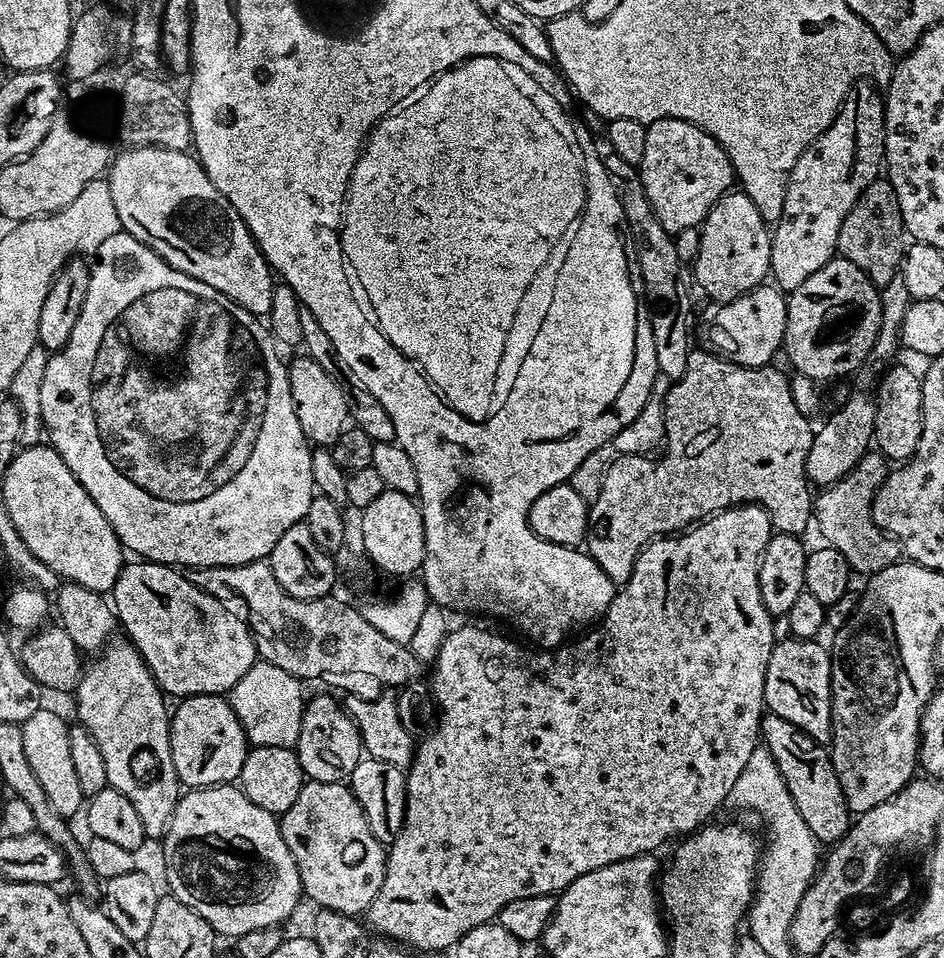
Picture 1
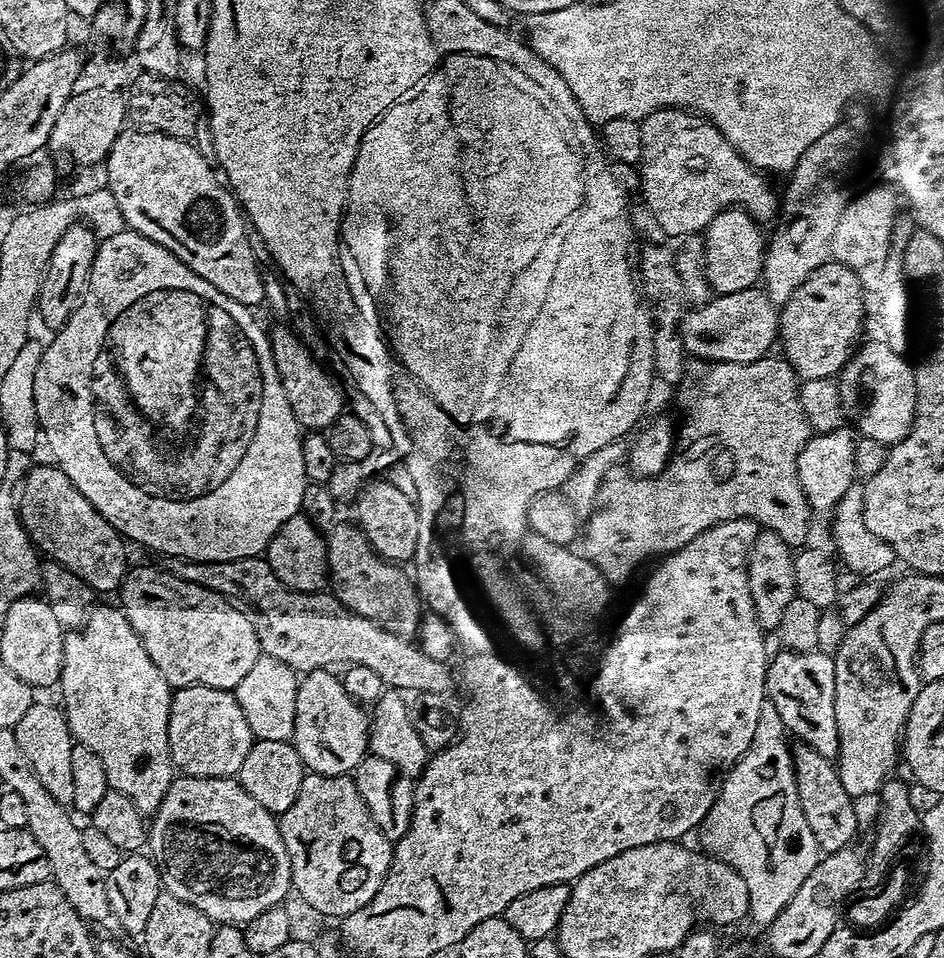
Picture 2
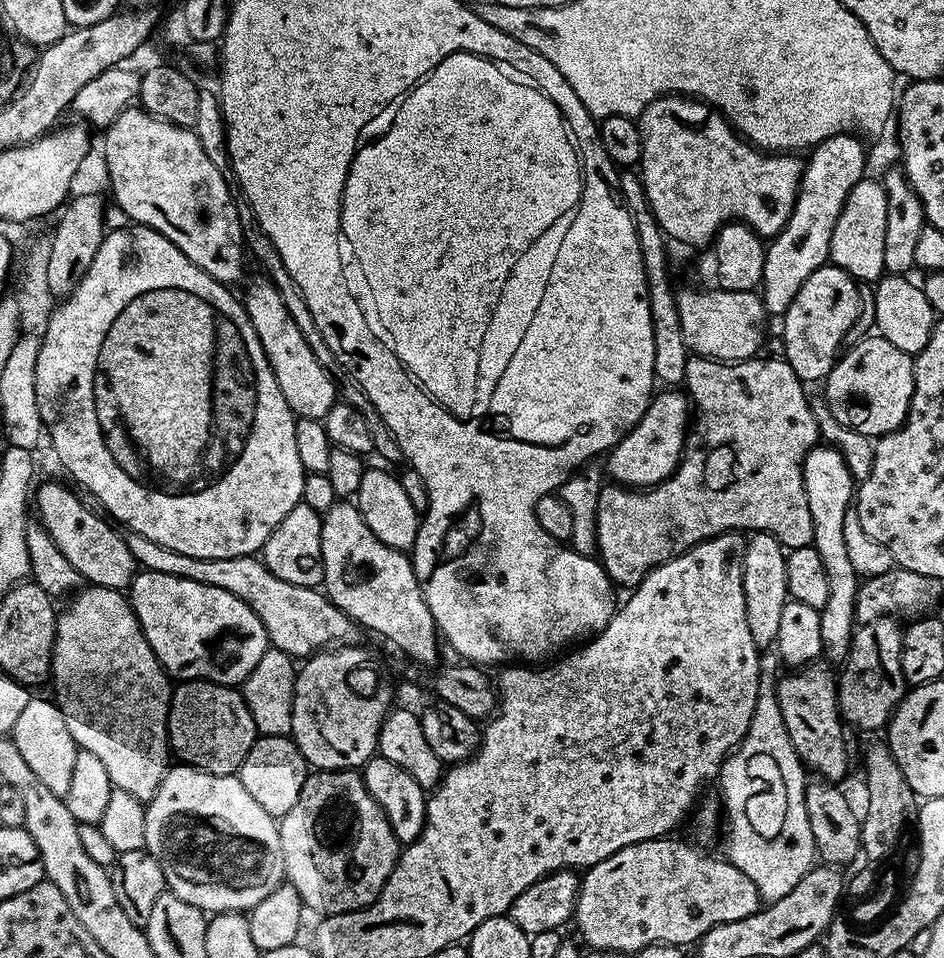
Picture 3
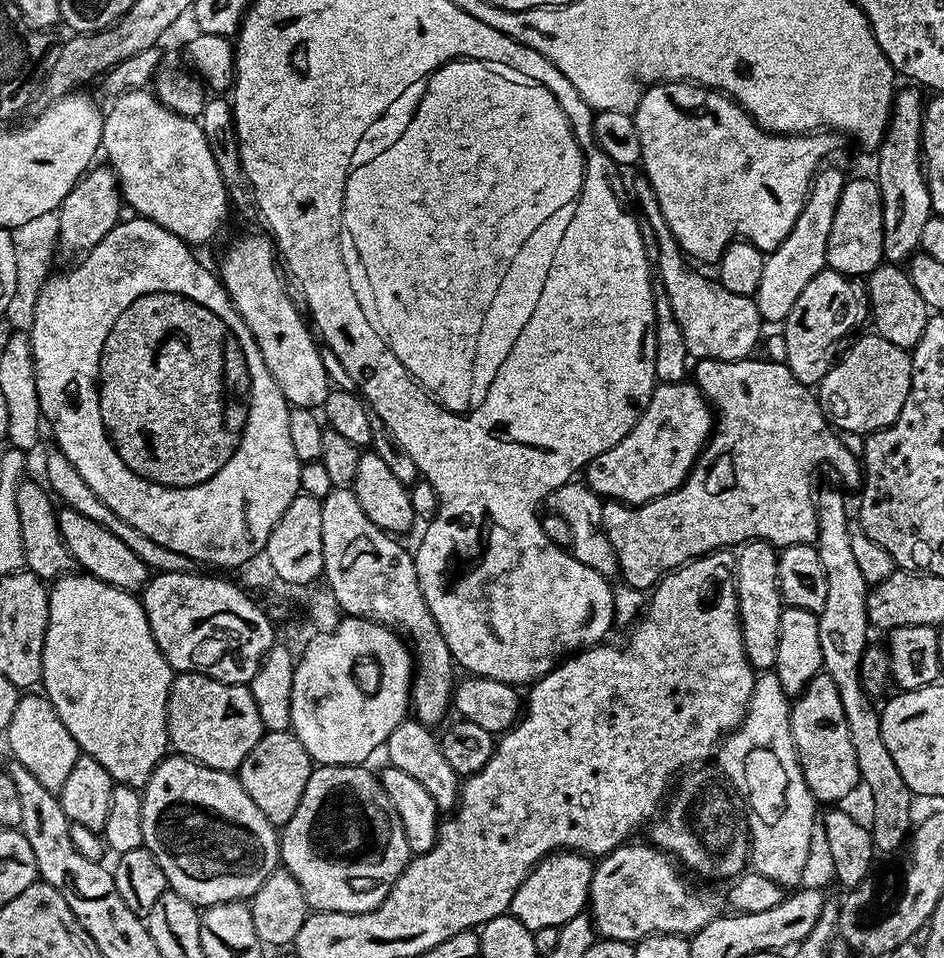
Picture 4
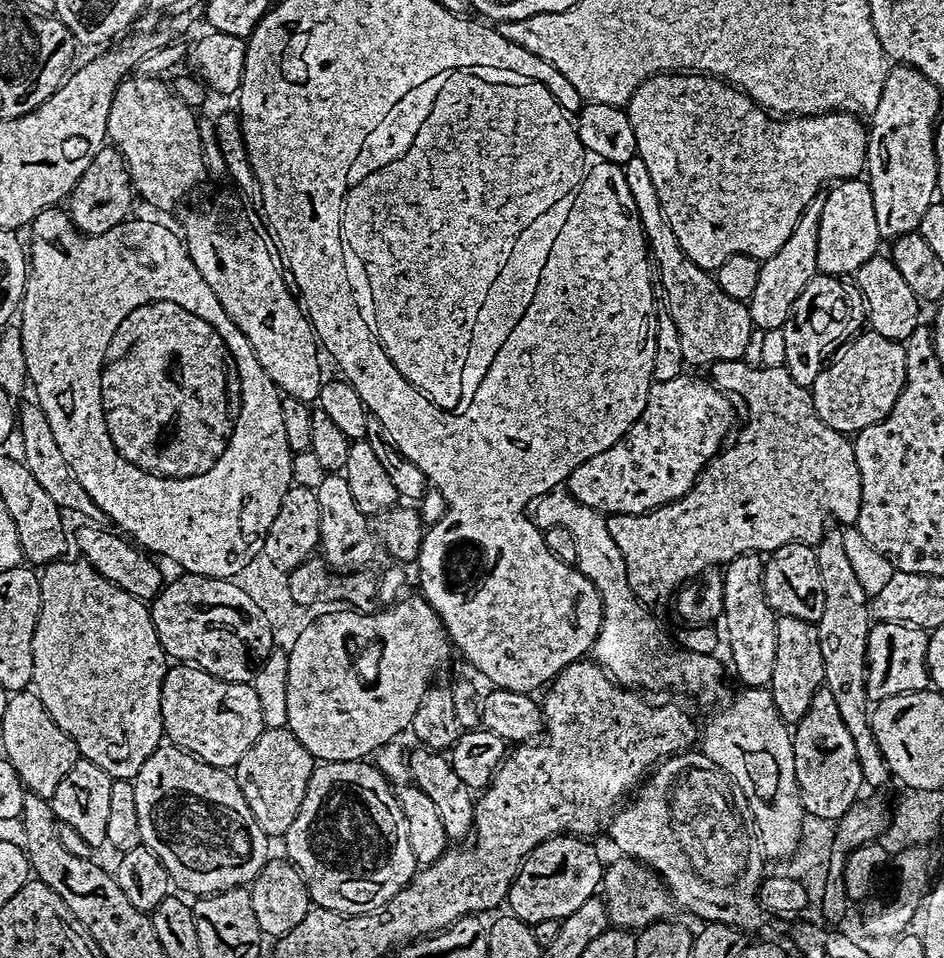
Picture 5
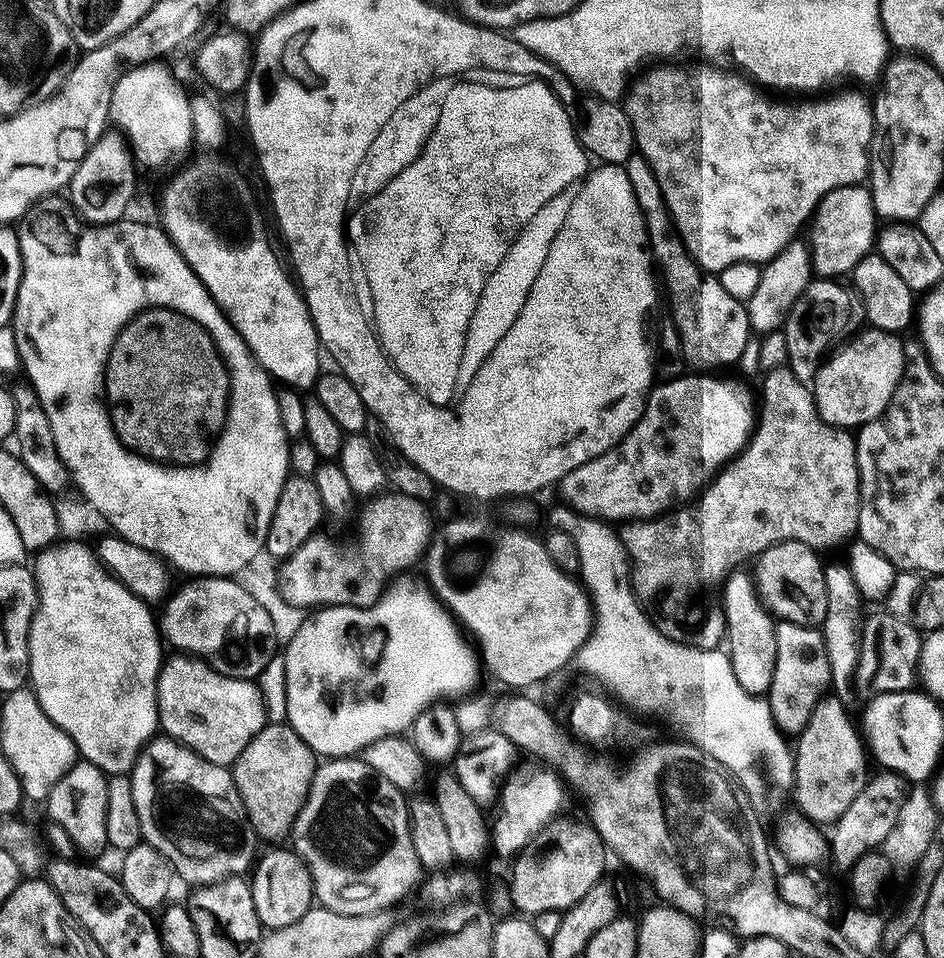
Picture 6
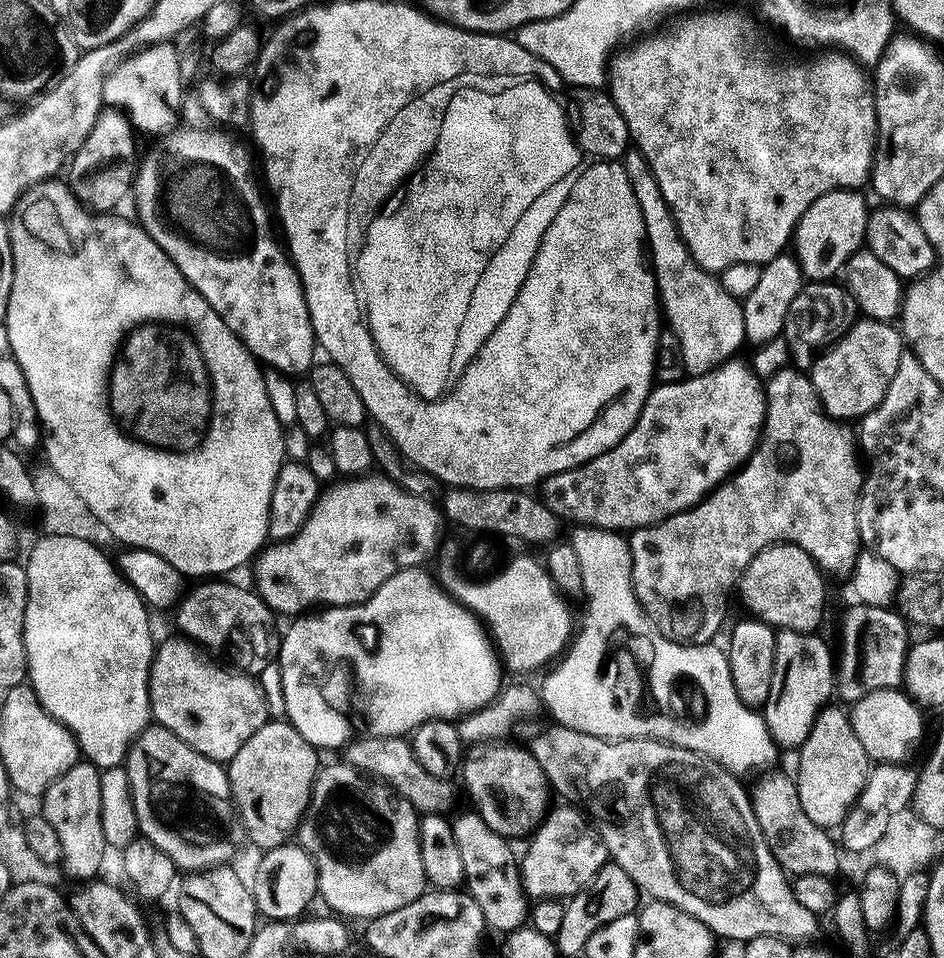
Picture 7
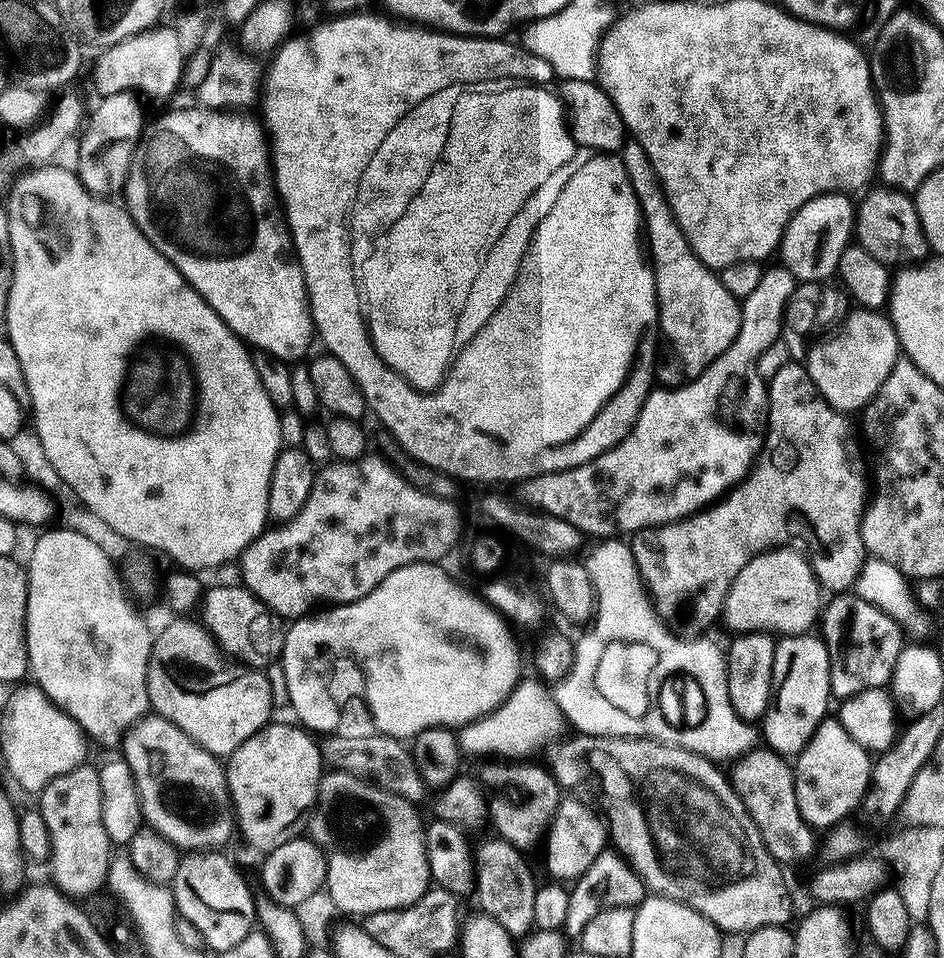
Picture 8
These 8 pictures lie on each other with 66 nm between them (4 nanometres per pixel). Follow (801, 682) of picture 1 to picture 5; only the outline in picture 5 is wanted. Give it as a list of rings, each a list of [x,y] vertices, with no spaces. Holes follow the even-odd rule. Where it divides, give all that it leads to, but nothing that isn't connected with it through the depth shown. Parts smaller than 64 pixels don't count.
[[[827,690],[814,694],[810,710],[791,733],[794,750],[794,774],[800,787],[800,801],[805,813],[836,822],[850,810],[865,787],[854,740],[838,712],[834,695]]]

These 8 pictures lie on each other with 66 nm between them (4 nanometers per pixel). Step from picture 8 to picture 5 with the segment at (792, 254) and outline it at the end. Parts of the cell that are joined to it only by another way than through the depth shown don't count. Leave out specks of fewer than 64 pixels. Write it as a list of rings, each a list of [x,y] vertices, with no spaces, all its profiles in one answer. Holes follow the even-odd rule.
[[[853,178],[839,181],[835,186],[827,189],[823,197],[824,205],[820,208],[820,225],[814,228],[816,233],[816,266],[825,276],[847,277],[854,274],[872,256],[877,255],[876,248],[882,243],[882,237],[878,230],[878,218],[874,218],[874,198],[872,197],[872,187],[867,179]]]

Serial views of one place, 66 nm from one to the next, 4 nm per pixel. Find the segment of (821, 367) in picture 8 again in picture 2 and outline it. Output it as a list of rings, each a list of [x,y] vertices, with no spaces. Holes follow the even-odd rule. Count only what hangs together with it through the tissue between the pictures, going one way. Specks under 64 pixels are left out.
[[[883,339],[863,344],[853,351],[838,374],[840,406],[843,415],[853,420],[851,423],[861,437],[891,446],[906,438],[914,422],[916,373],[913,365],[908,365],[909,357],[895,352]]]

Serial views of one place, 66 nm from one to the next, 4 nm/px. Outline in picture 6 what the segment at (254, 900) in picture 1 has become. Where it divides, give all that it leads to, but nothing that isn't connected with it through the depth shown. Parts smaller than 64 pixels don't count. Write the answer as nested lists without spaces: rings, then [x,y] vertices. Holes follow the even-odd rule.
[[[160,734],[141,748],[130,775],[143,843],[157,848],[172,863],[179,879],[181,876],[182,879],[189,880],[189,885],[199,886],[249,871],[257,855],[258,837],[244,815],[244,803],[238,794],[231,771],[225,765],[210,762],[185,744]]]

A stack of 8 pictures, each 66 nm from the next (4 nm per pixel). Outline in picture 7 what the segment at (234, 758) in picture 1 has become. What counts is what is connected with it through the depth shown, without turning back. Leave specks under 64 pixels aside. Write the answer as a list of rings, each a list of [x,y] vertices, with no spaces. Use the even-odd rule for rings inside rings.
[[[176,634],[173,640],[164,640],[155,645],[152,654],[152,669],[148,672],[148,707],[150,716],[159,727],[170,730],[178,738],[182,738],[182,742],[186,742],[194,750],[198,750],[198,754],[202,754],[206,758],[217,762],[227,762],[234,758],[234,754],[238,754],[238,750],[242,746],[242,742],[246,742],[246,738],[250,738],[250,734],[254,734],[260,727],[267,724],[270,715],[268,711],[267,698],[264,697],[264,692],[260,686],[259,679],[255,675],[233,670],[231,667],[223,668],[216,660],[211,660],[209,653],[197,641],[191,638],[185,638],[183,635]]]

